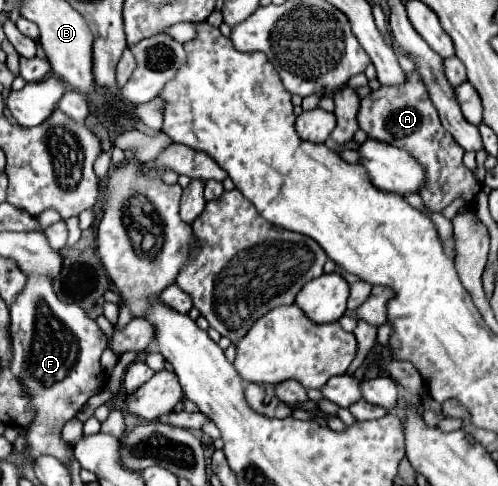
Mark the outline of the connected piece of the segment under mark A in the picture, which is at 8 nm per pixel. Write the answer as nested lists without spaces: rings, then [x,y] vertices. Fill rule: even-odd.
[[[417,68],[407,74],[407,80],[399,86],[379,86],[377,90],[371,90],[361,100],[357,122],[367,136],[393,144],[423,164],[423,170],[427,172],[427,186],[419,192],[419,196],[431,212],[441,212],[459,196],[469,202],[481,192],[473,172],[463,164],[465,150],[455,144],[453,136],[441,126],[439,114]]]

